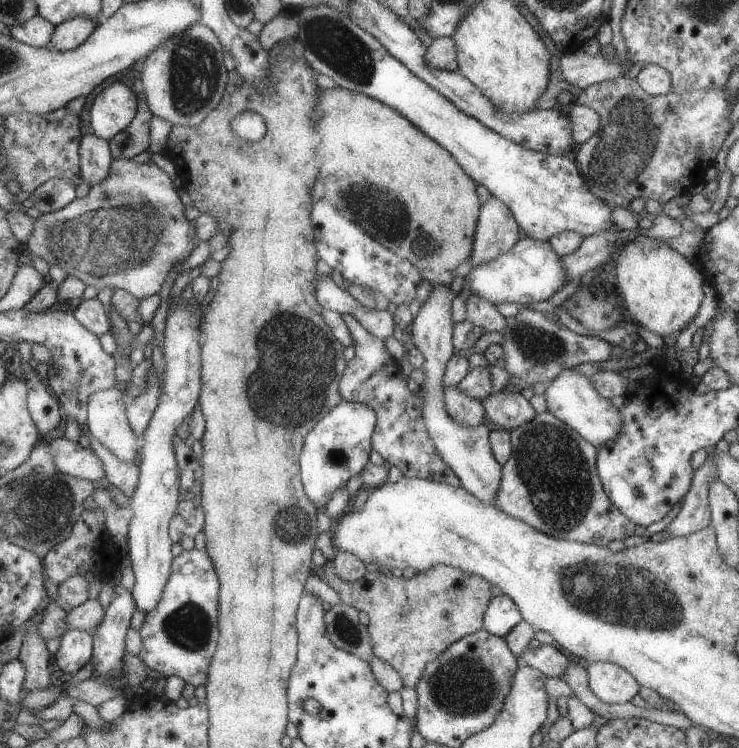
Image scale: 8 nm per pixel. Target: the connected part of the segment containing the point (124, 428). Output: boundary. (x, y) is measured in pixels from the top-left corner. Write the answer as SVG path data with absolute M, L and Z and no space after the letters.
M118 388L98 390L90 396L86 425L90 437L104 444L116 458L120 458L126 464L132 464L137 452L141 451L141 441L134 434L134 428L130 426L130 420L128 420L127 400Z

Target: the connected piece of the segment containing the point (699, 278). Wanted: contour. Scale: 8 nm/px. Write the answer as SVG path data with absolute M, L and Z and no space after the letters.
M645 235L626 244L622 252L614 257L612 267L612 281L620 295L622 304L637 326L641 325L650 332L655 332L662 338L672 335L676 331L684 330L691 320L696 318L700 305L704 300L702 283L705 276L700 262L689 262L682 254L672 250L666 242Z

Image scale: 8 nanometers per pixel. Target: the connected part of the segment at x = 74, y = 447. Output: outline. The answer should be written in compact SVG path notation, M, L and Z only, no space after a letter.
M66 439L52 440L48 444L54 466L63 474L98 482L106 480L102 462L90 448L82 448L79 443Z

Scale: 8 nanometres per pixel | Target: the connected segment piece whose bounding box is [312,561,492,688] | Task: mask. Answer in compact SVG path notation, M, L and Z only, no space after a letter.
M326 561L322 568L314 566L312 573L338 592L341 603L368 614L370 617L368 631L374 655L380 660L388 662L400 674L403 687L415 688L418 680L422 678L428 662L438 658L438 654L442 654L450 644L483 629L484 614L492 600L490 582L478 575L469 574L460 568L448 565L437 565L429 570L418 571L416 575L401 578L396 578L391 573L367 571L362 578L354 582L342 581L335 574L332 561Z

